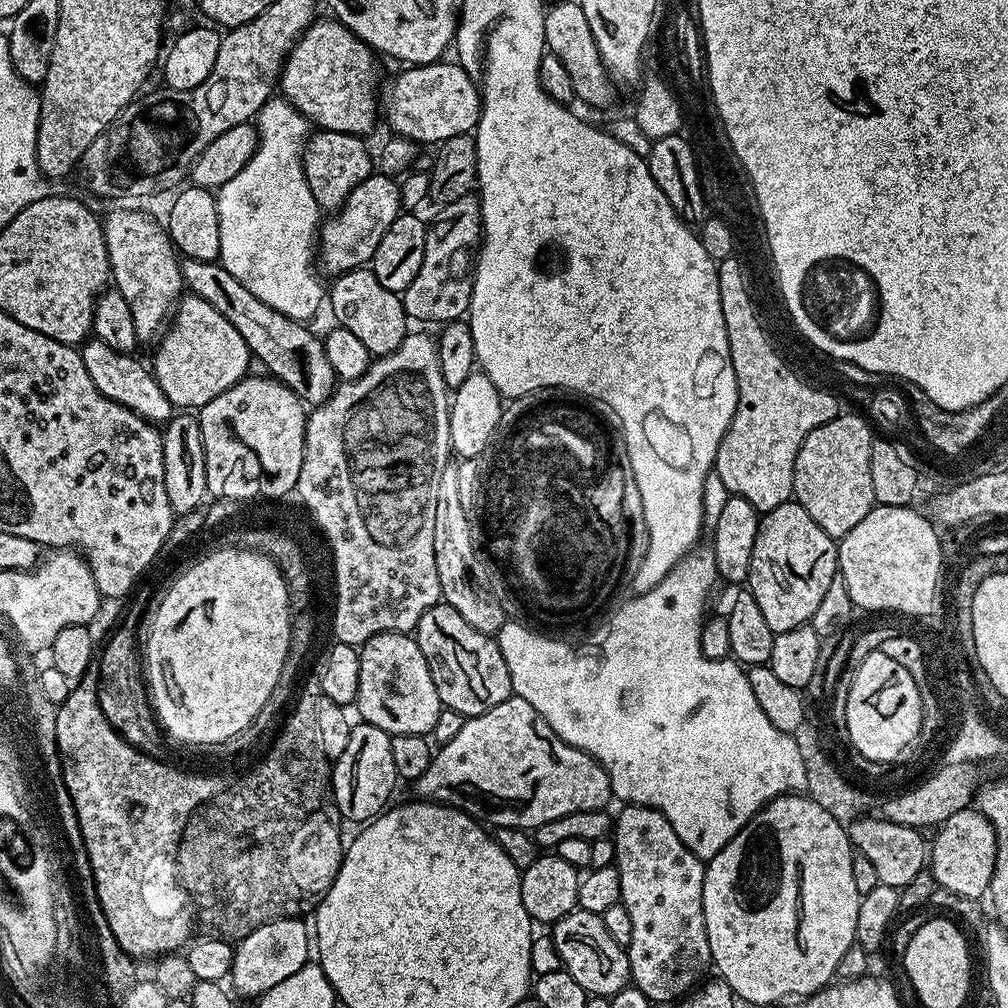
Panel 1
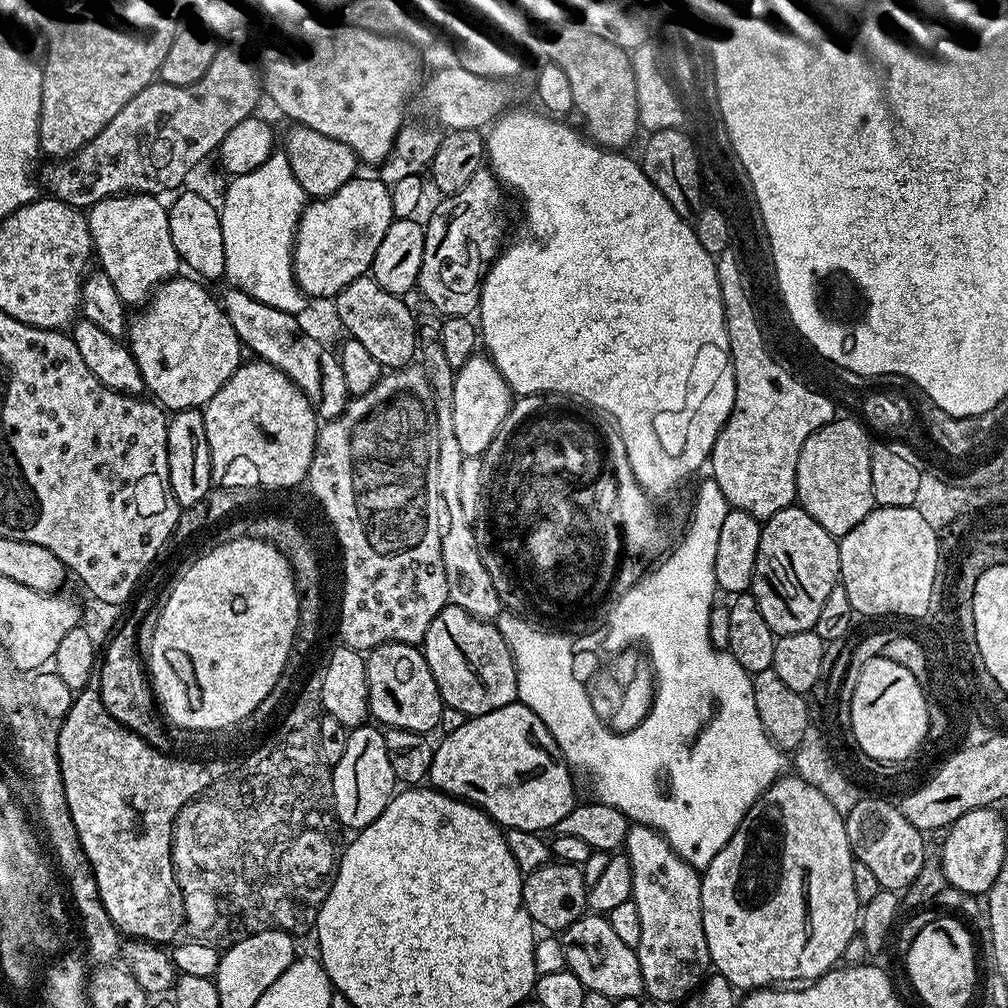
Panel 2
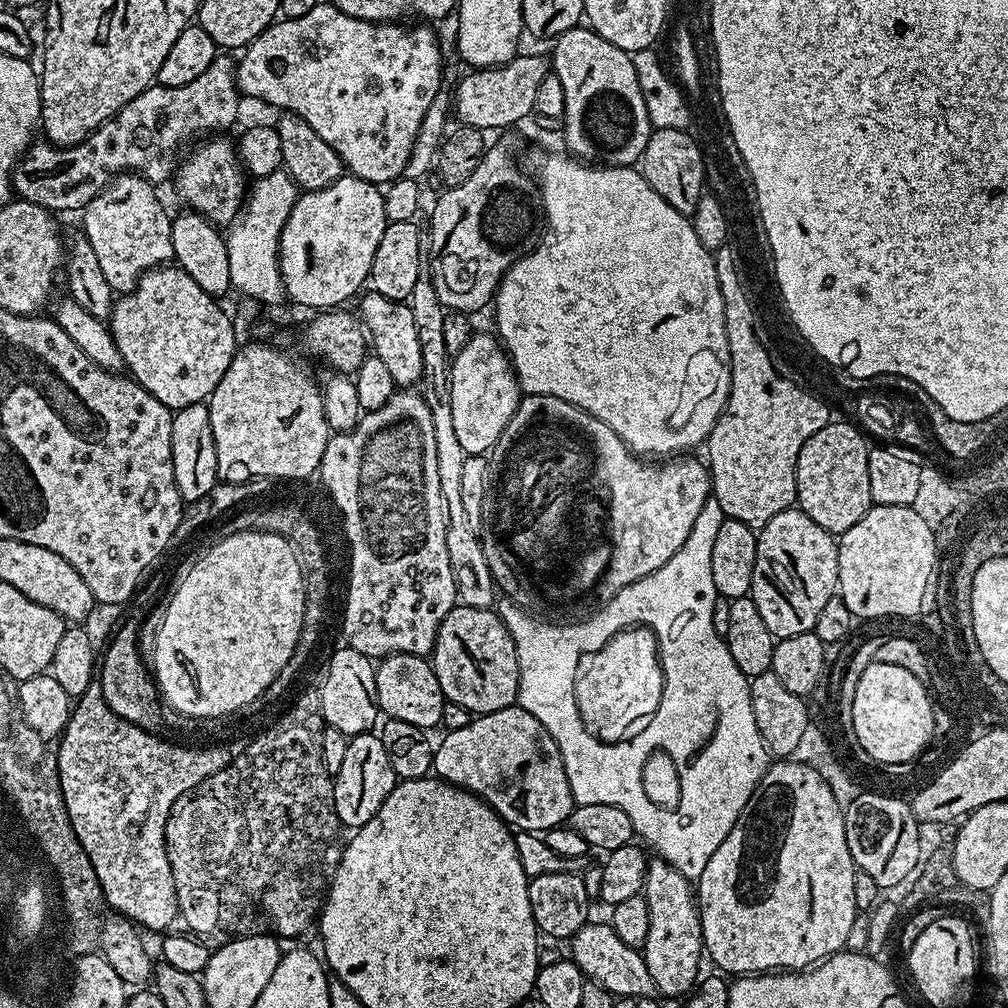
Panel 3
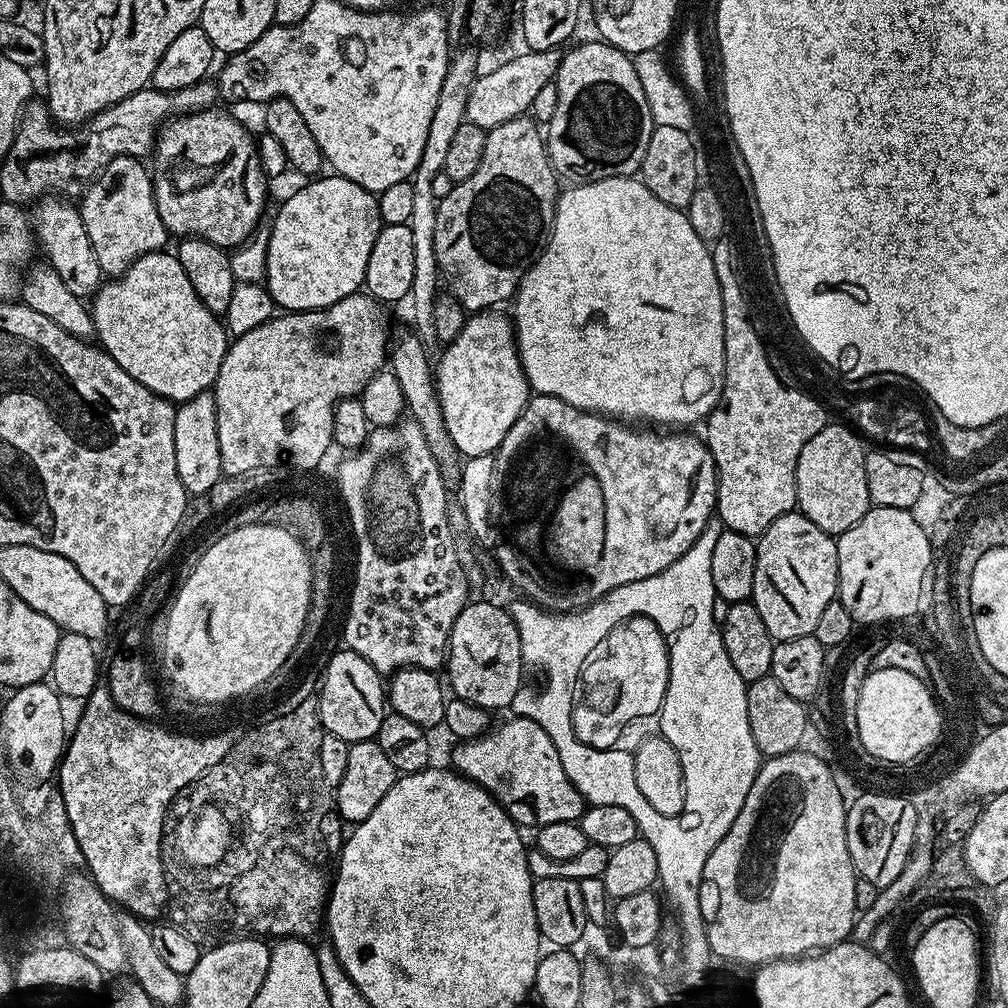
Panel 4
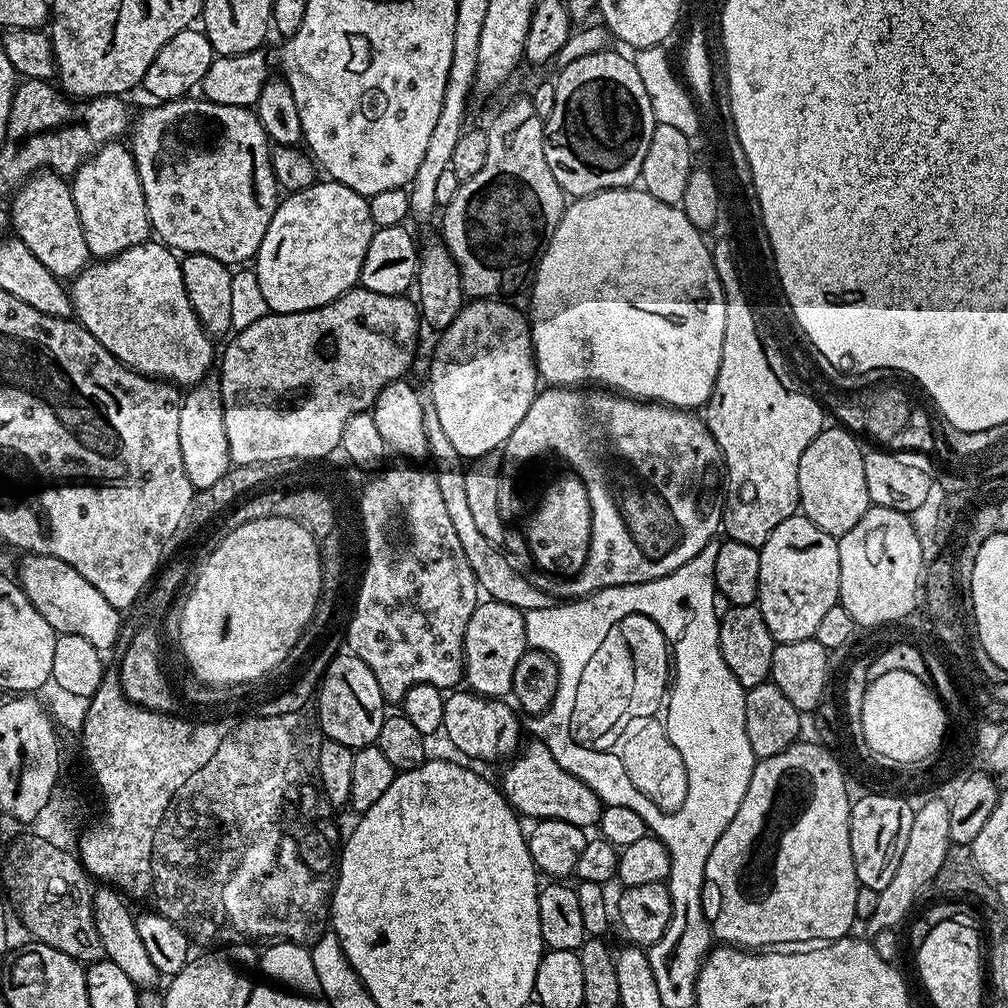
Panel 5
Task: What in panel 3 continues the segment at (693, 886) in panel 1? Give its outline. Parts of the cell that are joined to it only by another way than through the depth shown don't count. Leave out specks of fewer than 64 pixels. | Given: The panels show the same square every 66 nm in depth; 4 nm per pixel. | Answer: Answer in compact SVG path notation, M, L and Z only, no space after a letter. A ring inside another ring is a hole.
M652 858L648 862L642 895L646 906L650 906L650 930L646 933L642 949L646 970L650 970L650 978L654 978L654 986L661 997L683 997L696 988L701 975L700 959L703 961L706 956L700 909L693 885L685 876L678 874L674 866Z

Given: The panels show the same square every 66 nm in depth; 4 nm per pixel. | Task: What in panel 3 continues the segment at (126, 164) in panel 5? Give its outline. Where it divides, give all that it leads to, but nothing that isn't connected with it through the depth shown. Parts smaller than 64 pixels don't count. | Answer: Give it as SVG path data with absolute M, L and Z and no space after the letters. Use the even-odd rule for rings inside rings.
M125 172L111 180L82 210L82 235L94 246L98 263L113 293L132 292L144 273L167 265L174 257L173 217L160 201L157 185L144 176Z

